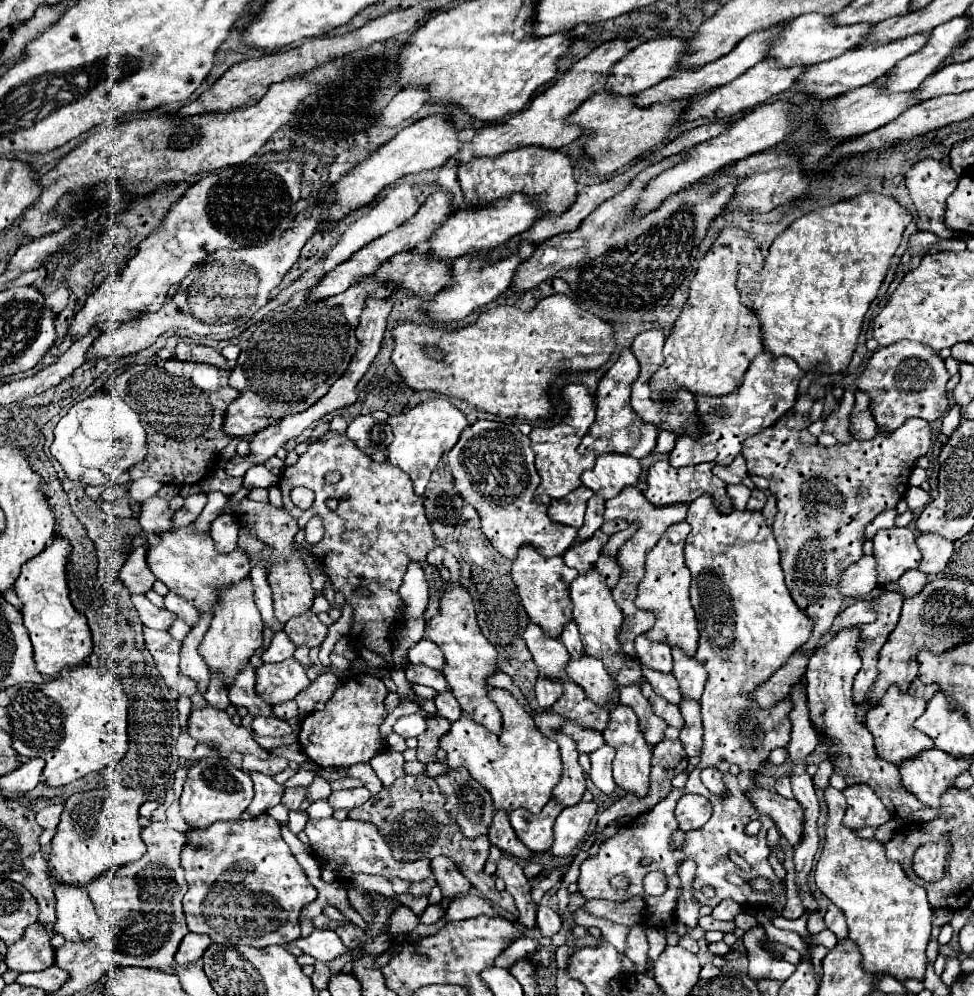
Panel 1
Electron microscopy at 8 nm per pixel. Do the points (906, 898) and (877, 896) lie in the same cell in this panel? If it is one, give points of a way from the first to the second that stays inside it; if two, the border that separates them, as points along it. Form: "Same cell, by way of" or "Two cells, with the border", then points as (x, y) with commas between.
Same cell, by way of (899, 896)

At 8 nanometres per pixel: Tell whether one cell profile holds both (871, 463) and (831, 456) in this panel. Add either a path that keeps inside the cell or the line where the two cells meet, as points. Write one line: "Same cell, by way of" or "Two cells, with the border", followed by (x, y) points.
Same cell, by way of (837, 455)

